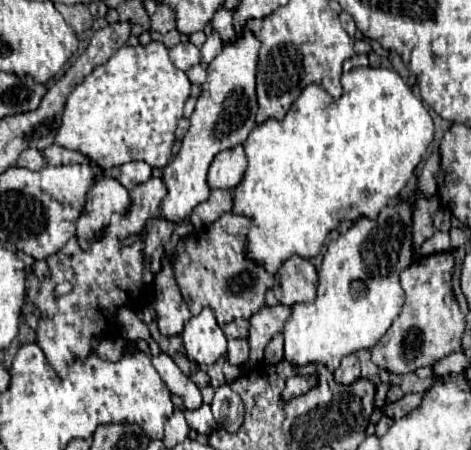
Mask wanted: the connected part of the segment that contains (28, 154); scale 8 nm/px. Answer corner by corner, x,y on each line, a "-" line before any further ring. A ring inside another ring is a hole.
25,150
21,154
21,158
17,160
17,166
19,168
27,168
27,170
41,170
45,166
45,158
41,156
39,150

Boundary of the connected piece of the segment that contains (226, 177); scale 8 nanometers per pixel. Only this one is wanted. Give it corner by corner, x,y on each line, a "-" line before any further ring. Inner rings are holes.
235,146
235,148
227,148
223,152
219,152
211,166
209,166
209,174
207,174
207,182
211,188
221,188
221,190
233,190
247,168
247,158
243,152
243,146

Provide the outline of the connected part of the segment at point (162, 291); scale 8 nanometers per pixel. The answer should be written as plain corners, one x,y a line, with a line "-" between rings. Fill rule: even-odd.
167,254
161,258
161,272
153,280
153,308
157,314
157,326
163,336
181,334
191,314
181,298
179,286
173,276
173,266

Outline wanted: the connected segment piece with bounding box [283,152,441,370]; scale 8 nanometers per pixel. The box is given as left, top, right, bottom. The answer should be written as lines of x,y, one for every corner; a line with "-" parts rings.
433,152
427,158
419,176
419,190
413,198
385,206
375,220
359,218
351,230
327,246
319,270
315,300
309,304
295,304
293,314
285,322
283,336
287,362
293,366
325,364
335,370
343,356
373,348
383,338
387,328
399,316
405,298
399,286
399,272
413,262
413,246
407,236
411,234
413,200
437,192
435,172
439,170
439,162
439,152

